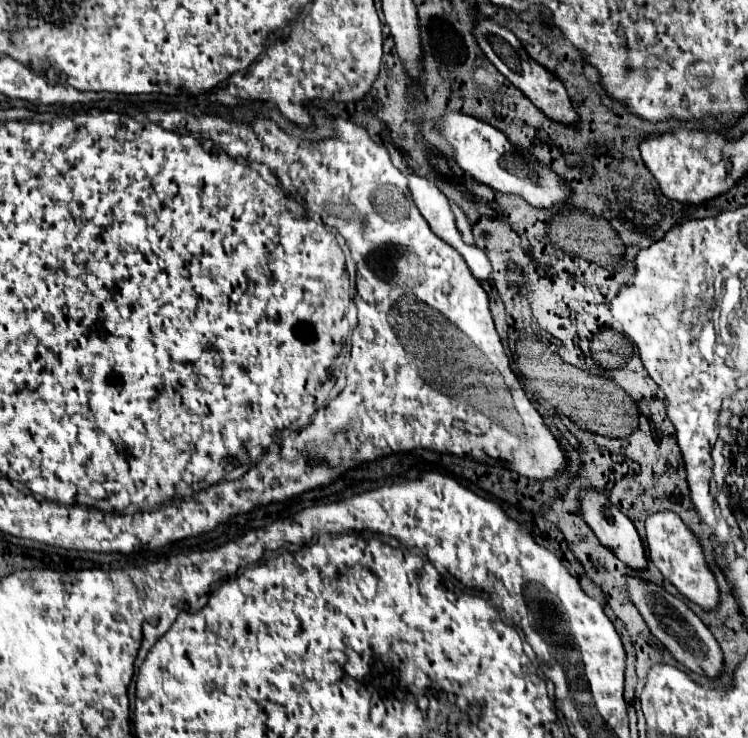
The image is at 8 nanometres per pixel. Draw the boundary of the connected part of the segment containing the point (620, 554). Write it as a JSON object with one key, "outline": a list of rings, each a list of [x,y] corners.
{"outline":[[[583,491],[581,493],[581,511],[585,521],[589,523],[589,527],[593,529],[593,533],[597,535],[597,539],[619,559],[623,561],[629,569],[633,571],[645,571],[647,569],[647,557],[645,557],[645,547],[639,539],[639,533],[633,525],[633,521],[627,515],[621,515],[621,511],[617,511],[617,507],[613,507],[609,503],[609,499],[605,499],[605,495],[601,495],[599,491]]]}

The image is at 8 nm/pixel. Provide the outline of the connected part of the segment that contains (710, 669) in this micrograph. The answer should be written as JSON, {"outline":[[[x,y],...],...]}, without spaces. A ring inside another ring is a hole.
{"outline":[[[629,577],[627,579],[627,591],[629,597],[633,599],[633,605],[637,605],[637,609],[641,611],[647,627],[651,629],[651,633],[663,643],[663,647],[687,669],[691,669],[697,675],[707,675],[709,679],[721,677],[723,673],[723,653],[721,647],[717,643],[717,639],[713,637],[713,633],[705,627],[705,623],[677,597],[673,597],[671,593],[667,593],[663,587],[653,585],[653,583],[645,583],[641,579]]]}

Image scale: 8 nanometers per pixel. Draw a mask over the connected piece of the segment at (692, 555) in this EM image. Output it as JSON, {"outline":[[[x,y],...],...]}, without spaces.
{"outline":[[[673,511],[655,513],[645,521],[645,529],[647,529],[649,557],[659,567],[663,577],[667,581],[671,581],[683,597],[687,597],[691,603],[699,605],[701,609],[705,609],[705,611],[717,609],[717,605],[721,601],[717,579],[705,561],[703,547],[699,545],[697,535],[681,521],[681,517]]]}

